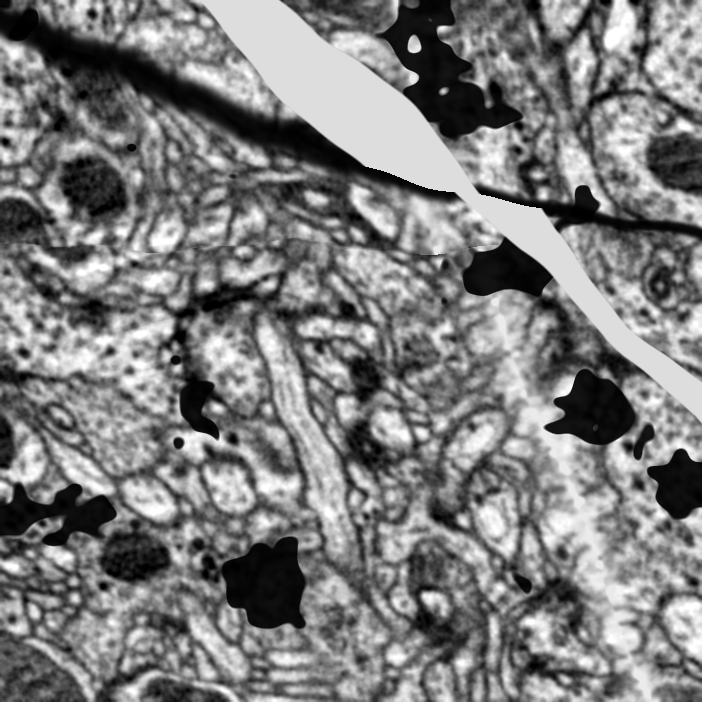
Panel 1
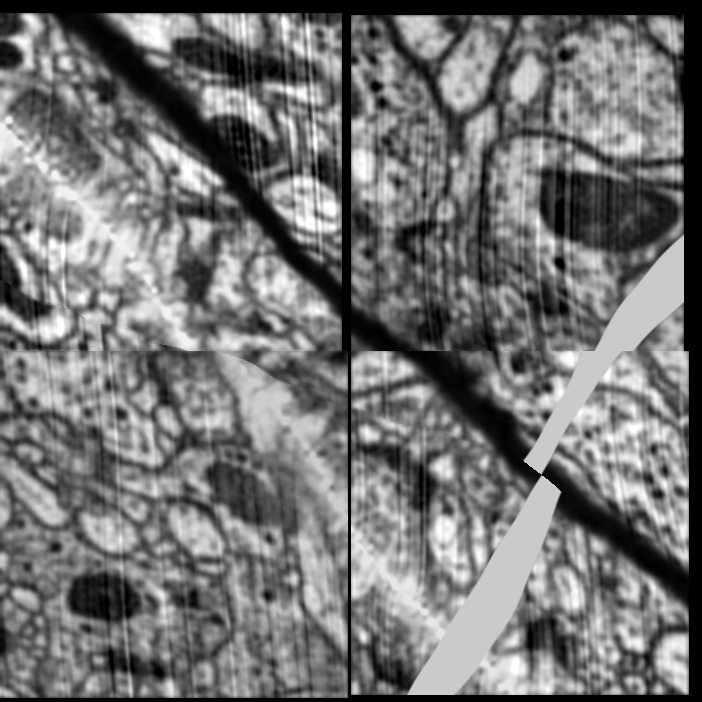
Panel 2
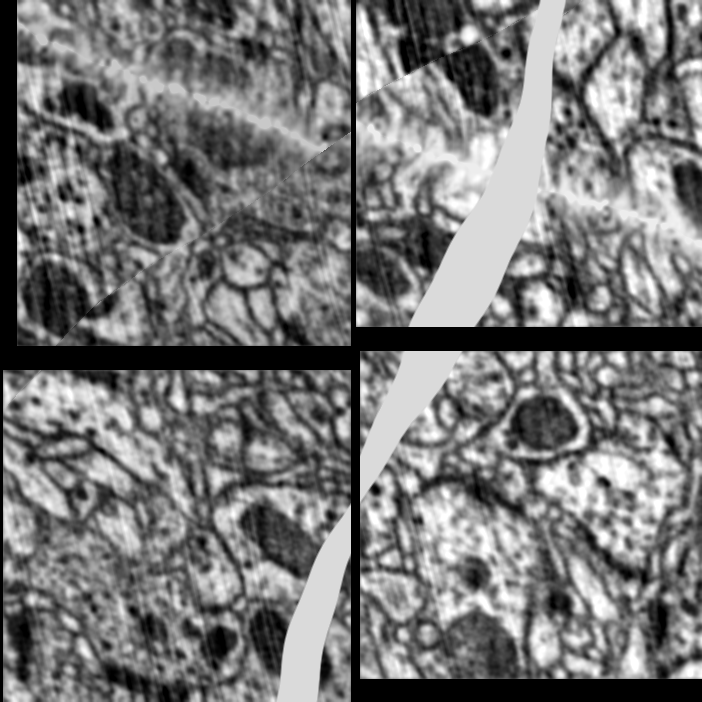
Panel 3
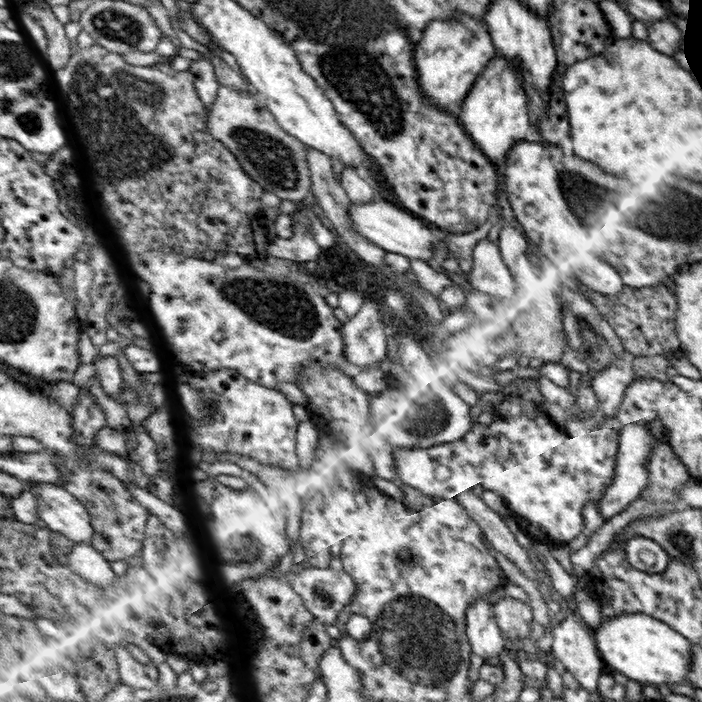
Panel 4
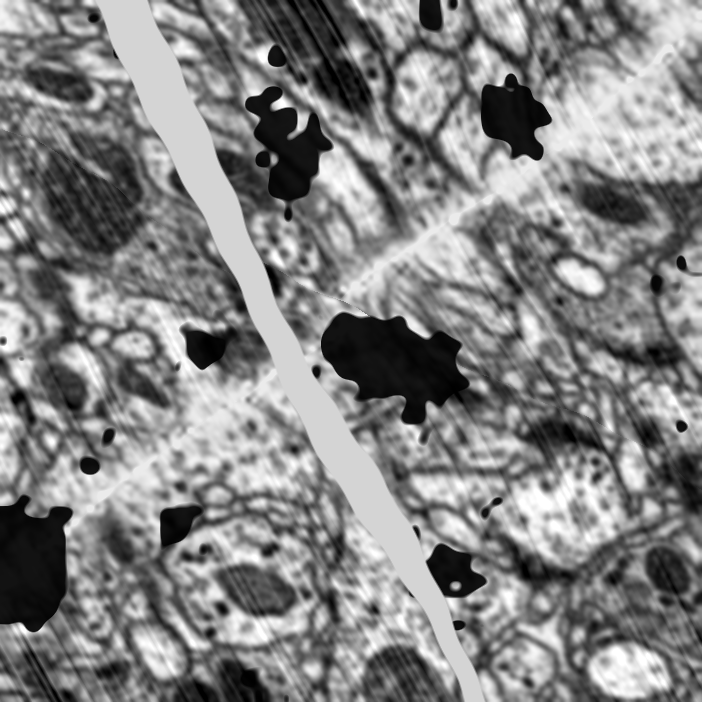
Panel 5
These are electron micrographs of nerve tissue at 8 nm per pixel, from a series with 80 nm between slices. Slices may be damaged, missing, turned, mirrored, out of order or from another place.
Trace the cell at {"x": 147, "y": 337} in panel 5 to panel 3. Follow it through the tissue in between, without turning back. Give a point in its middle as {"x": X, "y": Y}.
{"x": 243, "y": 265}

